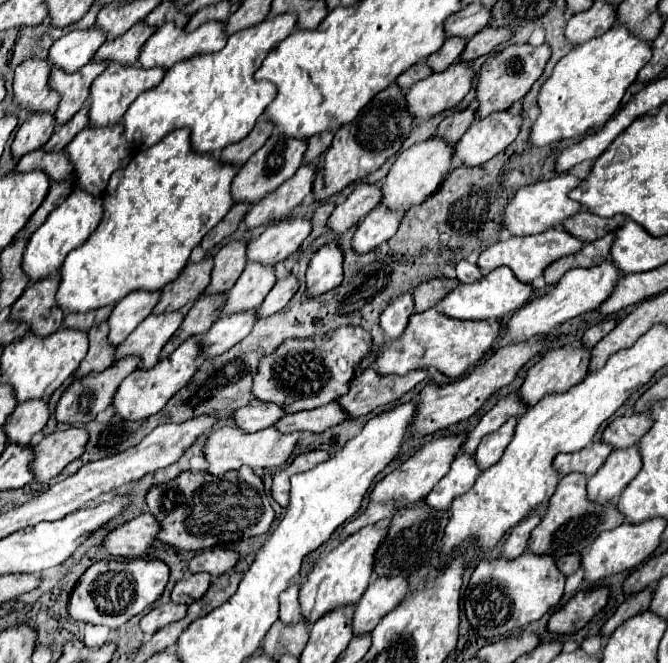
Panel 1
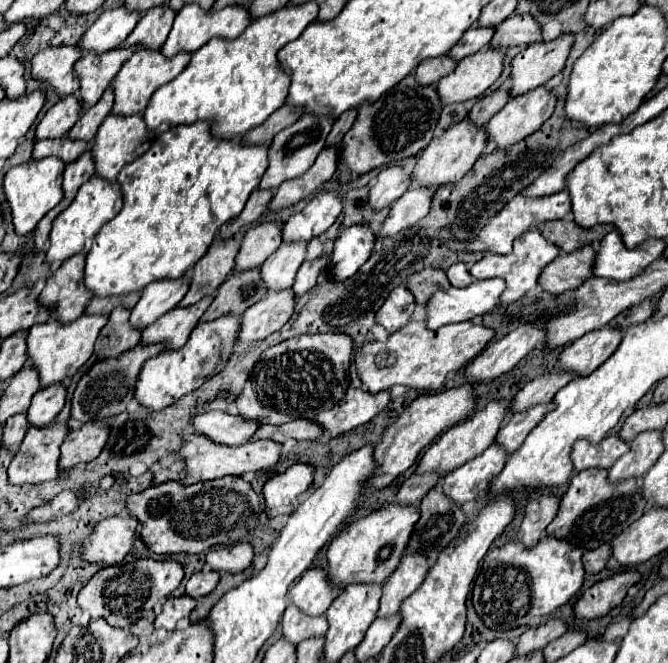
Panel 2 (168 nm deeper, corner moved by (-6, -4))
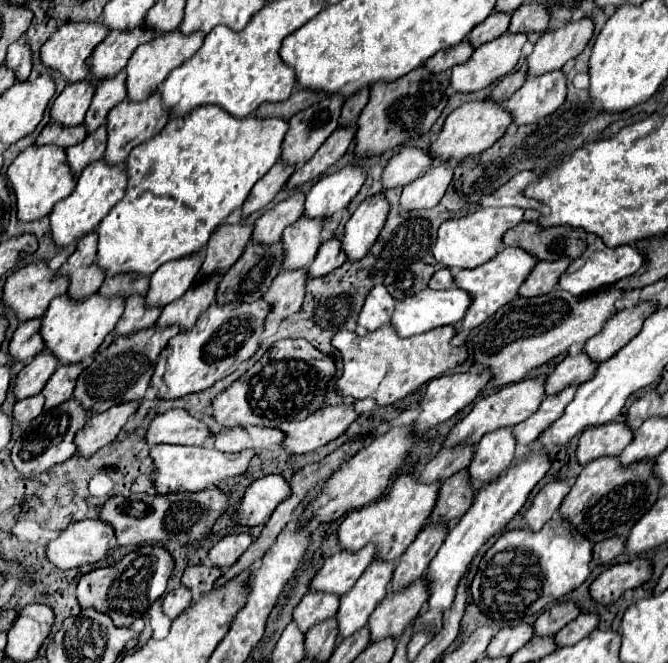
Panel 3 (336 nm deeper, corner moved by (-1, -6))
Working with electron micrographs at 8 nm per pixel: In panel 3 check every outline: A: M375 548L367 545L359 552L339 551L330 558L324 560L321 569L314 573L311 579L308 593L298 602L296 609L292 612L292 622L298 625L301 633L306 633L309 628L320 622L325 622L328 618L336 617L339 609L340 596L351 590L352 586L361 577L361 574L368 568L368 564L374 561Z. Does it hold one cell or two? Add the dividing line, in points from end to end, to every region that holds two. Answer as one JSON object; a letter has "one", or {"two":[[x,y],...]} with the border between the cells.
{"A":{"two":[[308,593],[323,591],[339,596]]}}

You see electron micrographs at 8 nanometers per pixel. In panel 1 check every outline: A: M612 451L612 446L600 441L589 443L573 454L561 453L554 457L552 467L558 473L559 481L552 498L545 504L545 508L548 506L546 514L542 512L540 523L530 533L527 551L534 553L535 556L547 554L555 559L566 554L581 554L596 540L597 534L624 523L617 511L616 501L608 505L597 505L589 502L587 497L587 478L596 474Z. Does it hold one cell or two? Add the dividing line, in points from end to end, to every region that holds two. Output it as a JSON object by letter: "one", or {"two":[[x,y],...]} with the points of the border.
{"A":{"two":[[559,477],[566,473],[578,472],[586,479]]}}

